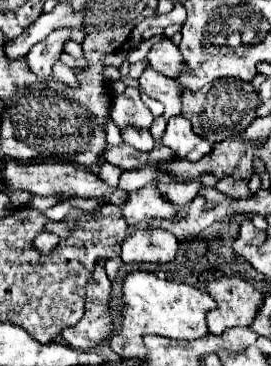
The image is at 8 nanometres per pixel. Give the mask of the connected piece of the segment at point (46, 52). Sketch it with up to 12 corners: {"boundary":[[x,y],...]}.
{"boundary":[[59,28],[25,56],[37,76],[49,76],[63,42],[81,44],[85,33]]}

